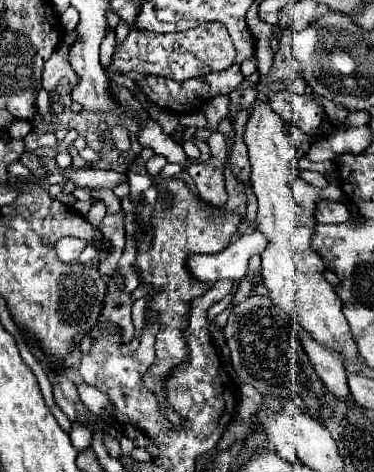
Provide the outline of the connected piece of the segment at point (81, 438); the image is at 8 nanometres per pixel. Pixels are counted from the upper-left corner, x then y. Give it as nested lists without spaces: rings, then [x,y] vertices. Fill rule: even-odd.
[[[73,423],[73,429],[71,429],[71,435],[69,437],[71,437],[71,443],[73,443],[73,447],[77,451],[89,449],[91,447],[91,441],[93,441],[91,433],[83,425],[79,425],[79,423]]]

